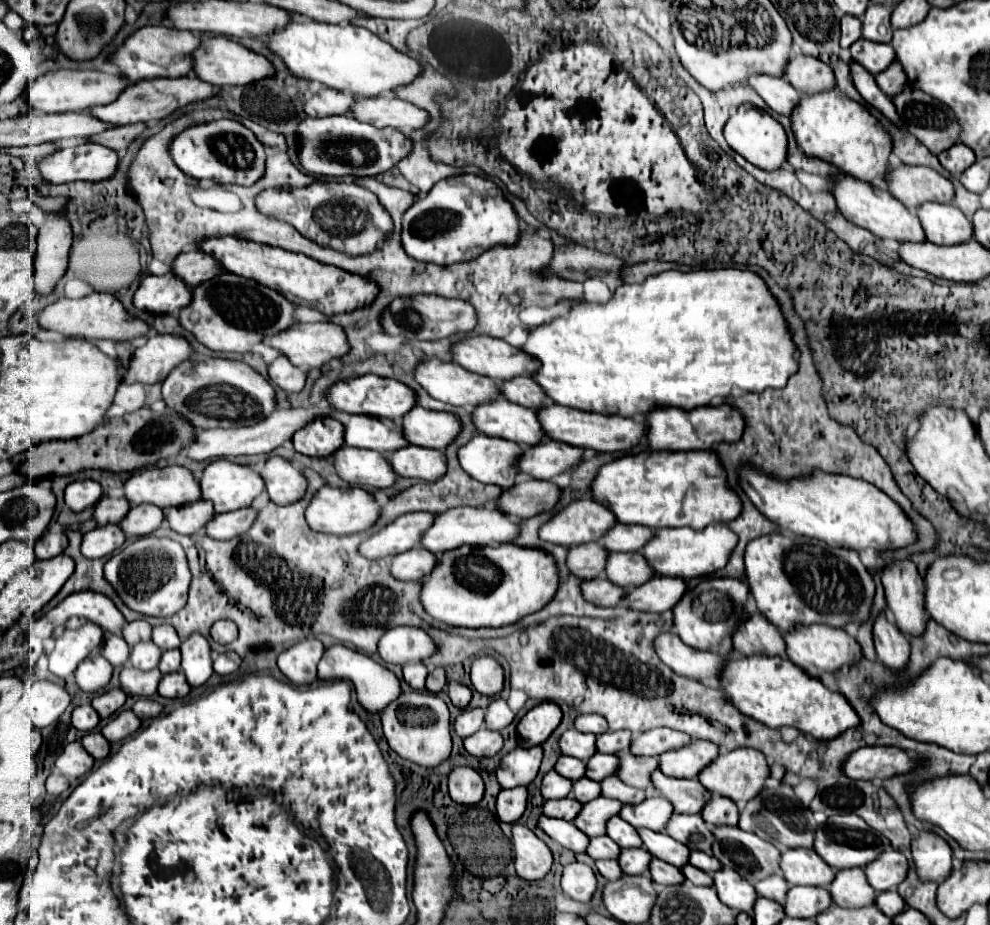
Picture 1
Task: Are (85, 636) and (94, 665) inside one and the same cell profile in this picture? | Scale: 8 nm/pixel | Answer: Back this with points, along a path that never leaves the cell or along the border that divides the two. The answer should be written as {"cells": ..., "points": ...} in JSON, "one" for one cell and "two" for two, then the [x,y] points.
{"cells":"two","points":[[73,679],[77,666],[79,666],[79,664],[84,659],[86,659],[86,657],[90,655],[92,651],[99,650]]}

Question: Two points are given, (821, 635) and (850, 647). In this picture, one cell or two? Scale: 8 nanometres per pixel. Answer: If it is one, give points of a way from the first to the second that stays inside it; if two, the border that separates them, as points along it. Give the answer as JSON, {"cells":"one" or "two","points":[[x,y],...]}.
{"cells":"one","points":[[844,644]]}

